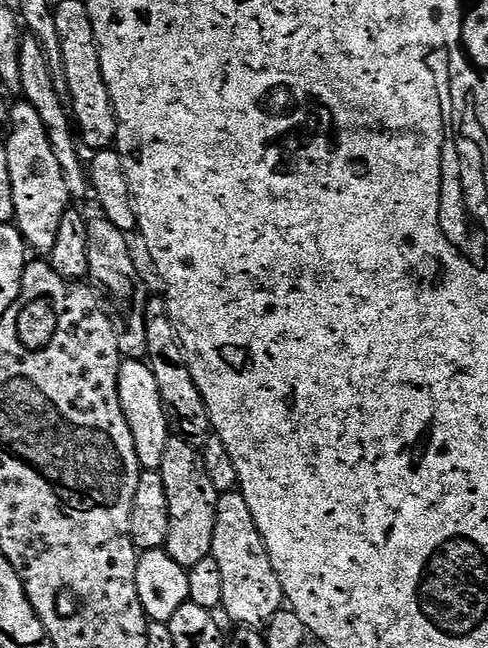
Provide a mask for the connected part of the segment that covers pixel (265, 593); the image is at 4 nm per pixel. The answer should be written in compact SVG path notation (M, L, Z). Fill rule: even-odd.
M239 490L220 493L211 556L214 562L218 562L222 574L222 612L233 620L233 625L259 629L267 625L272 615L281 611L285 603L284 591L278 582L278 574L274 574L262 534L258 534L254 514L250 514L250 506L246 506L246 498Z

